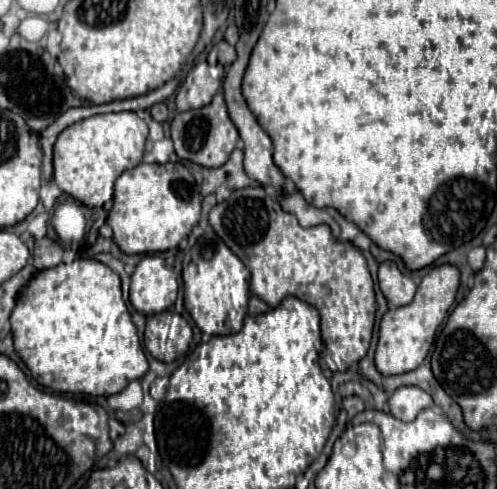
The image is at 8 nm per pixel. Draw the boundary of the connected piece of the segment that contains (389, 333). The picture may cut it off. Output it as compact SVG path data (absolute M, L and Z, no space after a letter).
M440 265L428 273L418 285L410 305L388 309L380 323L380 339L376 347L376 369L382 375L400 375L416 369L428 355L438 327L448 317L460 285L460 271L454 265Z

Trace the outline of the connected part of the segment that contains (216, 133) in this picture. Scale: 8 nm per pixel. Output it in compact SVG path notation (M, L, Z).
M218 91L214 95L210 105L178 113L172 121L170 133L172 133L172 141L174 141L174 149L176 149L178 157L188 159L192 163L198 163L202 167L220 167L220 165L224 165L228 161L230 153L234 151L236 141L238 141L238 131L236 131L234 123L228 117L222 91Z

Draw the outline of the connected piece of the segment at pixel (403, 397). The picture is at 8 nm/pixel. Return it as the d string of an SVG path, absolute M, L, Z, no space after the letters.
M398 387L388 399L388 405L390 405L390 413L396 415L398 419L412 421L422 409L434 407L434 401L430 393L426 393L420 387Z

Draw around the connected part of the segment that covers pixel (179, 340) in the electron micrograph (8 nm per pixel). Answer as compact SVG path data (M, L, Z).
M164 311L148 319L144 331L144 347L158 361L172 363L174 359L184 357L186 351L190 350L192 337L192 329L181 315Z

